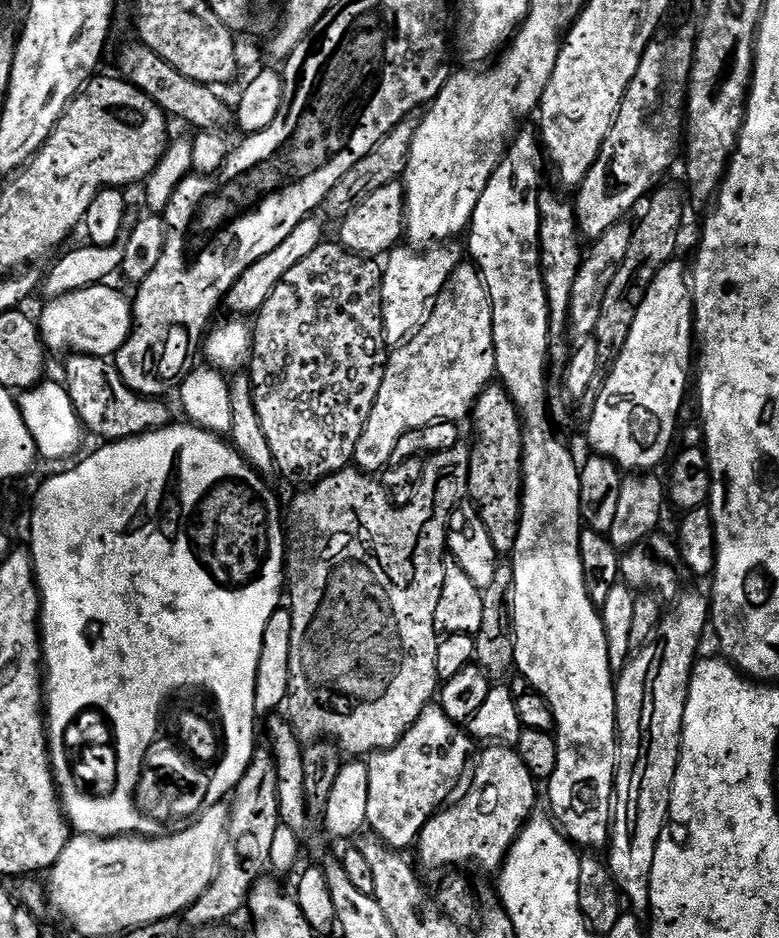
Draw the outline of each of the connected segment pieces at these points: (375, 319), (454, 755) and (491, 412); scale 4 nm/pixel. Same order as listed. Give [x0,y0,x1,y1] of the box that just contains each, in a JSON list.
[[250,242,390,486],[366,702,474,850],[467,386,524,554]]

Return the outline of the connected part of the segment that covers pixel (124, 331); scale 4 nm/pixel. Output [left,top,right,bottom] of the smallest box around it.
[38,282,132,358]

